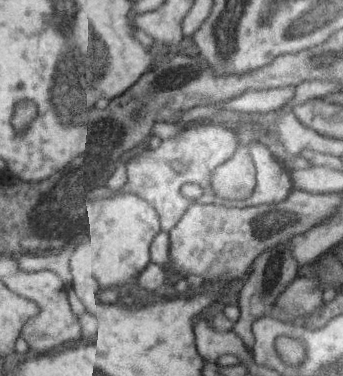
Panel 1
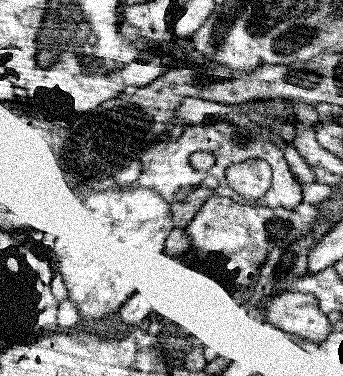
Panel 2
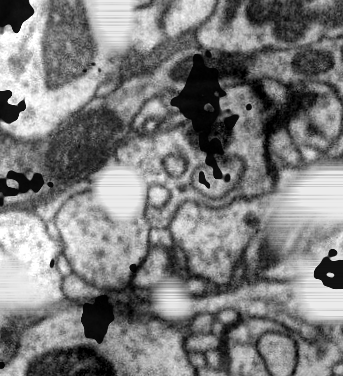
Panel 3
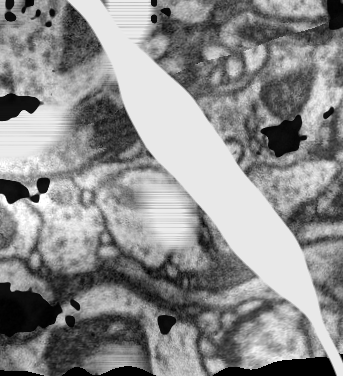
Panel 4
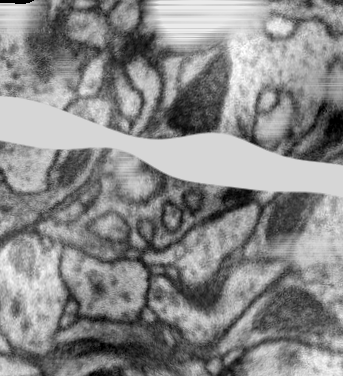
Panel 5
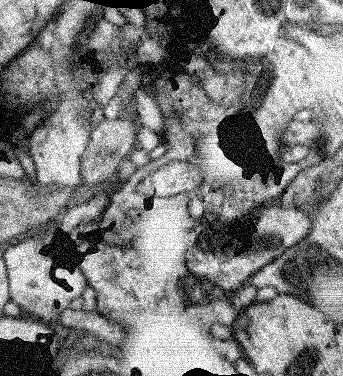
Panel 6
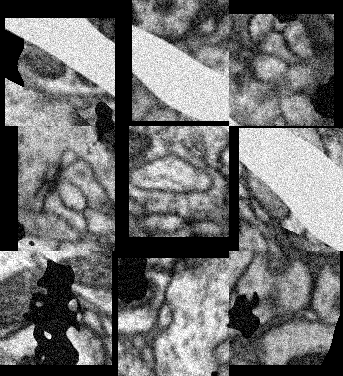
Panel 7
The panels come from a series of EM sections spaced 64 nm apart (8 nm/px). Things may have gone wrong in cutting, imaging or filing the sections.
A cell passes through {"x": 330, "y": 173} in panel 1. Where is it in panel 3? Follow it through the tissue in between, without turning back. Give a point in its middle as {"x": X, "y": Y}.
{"x": 285, "y": 178}

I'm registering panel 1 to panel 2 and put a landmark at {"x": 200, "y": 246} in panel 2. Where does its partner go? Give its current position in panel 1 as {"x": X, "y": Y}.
{"x": 188, "y": 253}

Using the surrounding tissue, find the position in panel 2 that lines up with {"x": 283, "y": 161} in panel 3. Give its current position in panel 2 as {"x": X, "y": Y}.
{"x": 307, "y": 174}

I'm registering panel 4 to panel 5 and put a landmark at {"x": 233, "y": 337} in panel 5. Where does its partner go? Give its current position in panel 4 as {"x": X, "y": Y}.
{"x": 256, "y": 287}

